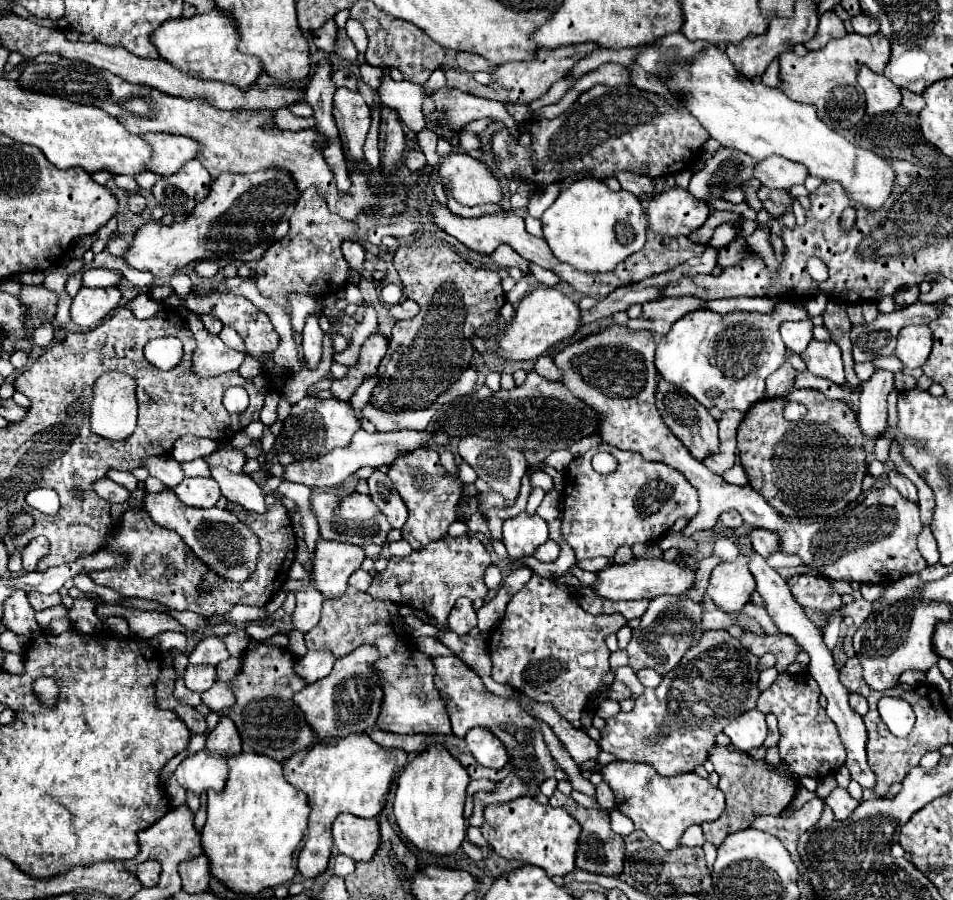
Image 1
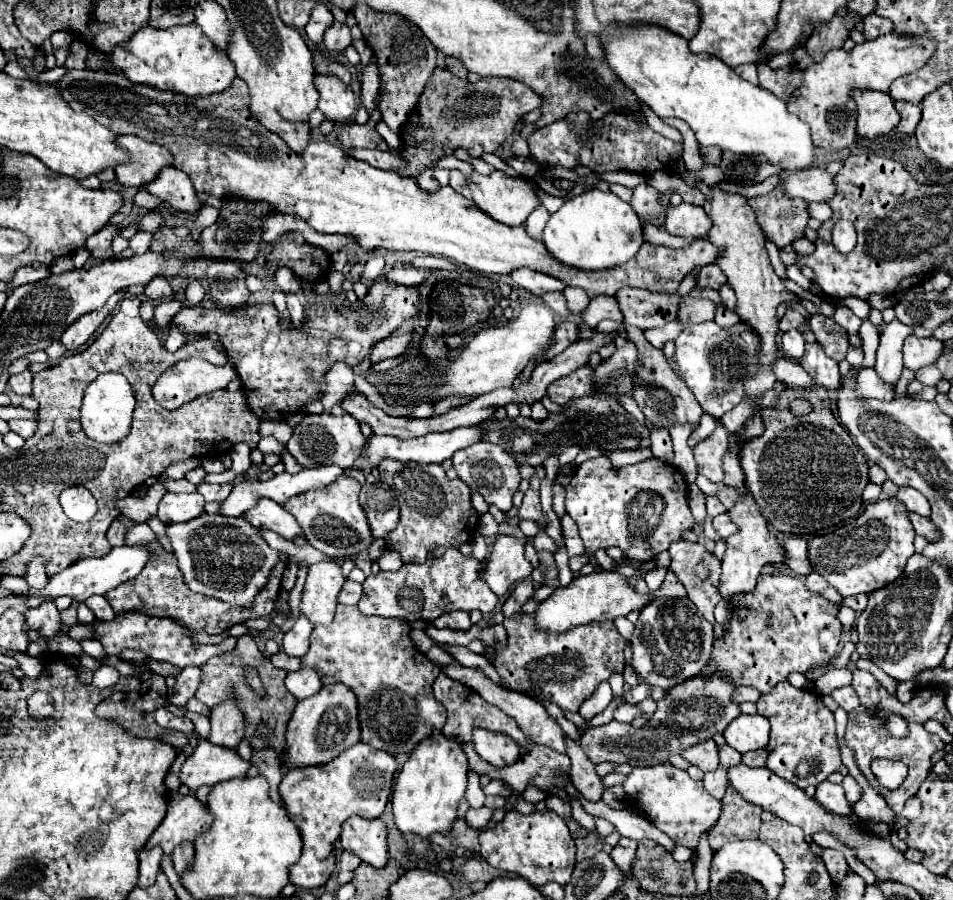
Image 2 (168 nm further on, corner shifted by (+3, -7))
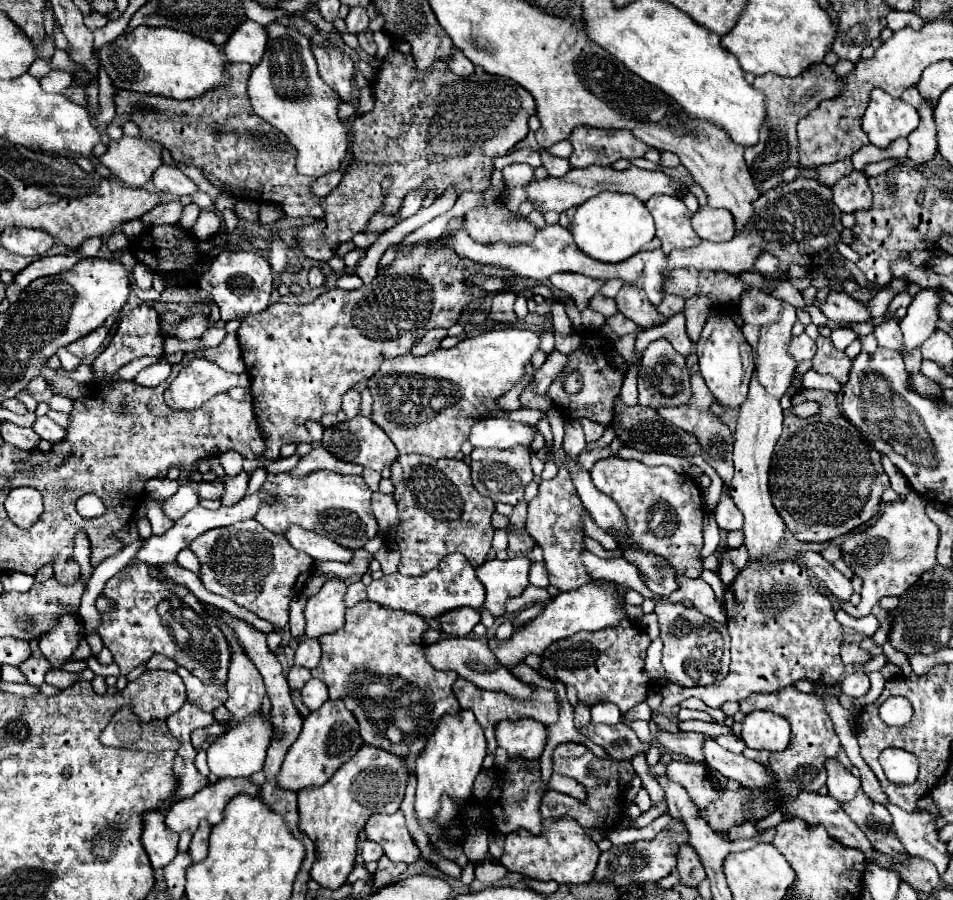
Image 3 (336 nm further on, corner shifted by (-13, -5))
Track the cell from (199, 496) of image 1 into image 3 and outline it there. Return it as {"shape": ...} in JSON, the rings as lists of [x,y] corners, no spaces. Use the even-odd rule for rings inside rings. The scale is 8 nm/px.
{"shape":[[[182,484],[172,498],[168,498],[168,500],[162,502],[162,512],[164,512],[170,520],[176,522],[176,520],[178,520],[180,516],[184,516],[188,510],[192,510],[194,506],[198,506],[198,502],[200,502],[200,500],[198,500],[194,488],[188,486],[188,484]]]}

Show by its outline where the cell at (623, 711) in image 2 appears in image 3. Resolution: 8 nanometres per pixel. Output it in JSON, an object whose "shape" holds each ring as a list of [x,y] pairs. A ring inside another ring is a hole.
{"shape":[[[750,560],[734,578],[724,592],[724,610],[728,616],[728,634],[732,638],[732,662],[730,674],[726,680],[714,686],[694,686],[682,688],[668,682],[662,692],[662,710],[670,710],[682,700],[696,696],[710,708],[720,708],[726,700],[744,700],[754,692],[776,692],[784,686],[792,686],[798,680],[810,680],[816,686],[836,684],[844,674],[844,664],[840,660],[840,644],[844,642],[842,626],[834,618],[834,606],[828,596],[822,596],[812,584],[808,570],[794,560],[768,562],[768,560]]]}

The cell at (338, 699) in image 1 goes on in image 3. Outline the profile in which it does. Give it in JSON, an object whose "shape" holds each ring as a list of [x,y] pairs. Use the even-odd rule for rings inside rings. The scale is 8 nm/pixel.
{"shape":[[[328,700],[320,710],[310,712],[304,718],[302,732],[298,740],[288,748],[288,754],[276,776],[276,782],[280,784],[282,790],[290,792],[298,792],[308,786],[322,786],[360,748],[360,744],[362,740],[358,734],[356,718],[348,712],[344,702]]]}

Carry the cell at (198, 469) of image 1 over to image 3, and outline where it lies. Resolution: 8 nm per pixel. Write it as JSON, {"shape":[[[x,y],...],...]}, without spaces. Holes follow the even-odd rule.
{"shape":[[[242,472],[234,478],[226,478],[226,492],[222,496],[222,506],[232,506],[232,504],[240,502],[246,488],[248,488],[248,474],[246,472]]]}

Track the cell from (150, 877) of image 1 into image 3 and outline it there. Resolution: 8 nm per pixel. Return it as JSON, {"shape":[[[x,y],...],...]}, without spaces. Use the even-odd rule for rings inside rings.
{"shape":[[[150,810],[142,814],[144,830],[142,830],[142,844],[150,856],[152,868],[160,870],[164,868],[178,852],[178,834],[168,830],[164,824],[164,812]]]}

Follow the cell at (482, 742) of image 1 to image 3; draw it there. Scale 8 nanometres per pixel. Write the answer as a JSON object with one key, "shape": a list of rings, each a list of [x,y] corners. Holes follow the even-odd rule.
{"shape":[[[532,718],[502,720],[496,728],[496,740],[508,756],[538,760],[546,746],[546,726]]]}

